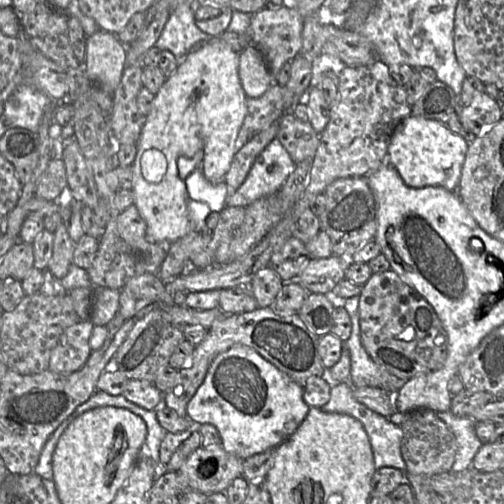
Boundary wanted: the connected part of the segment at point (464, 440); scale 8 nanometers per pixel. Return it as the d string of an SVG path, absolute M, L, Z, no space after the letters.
M450 410L436 413L450 427L456 438L457 451L451 472L467 470L472 466L475 455L483 445L475 431L477 421L471 417L455 416Z

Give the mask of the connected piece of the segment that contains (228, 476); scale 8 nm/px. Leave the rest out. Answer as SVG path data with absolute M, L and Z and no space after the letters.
M200 446L188 456L178 472L194 490L205 494L225 492L234 479L242 477L244 460L228 453L222 446Z

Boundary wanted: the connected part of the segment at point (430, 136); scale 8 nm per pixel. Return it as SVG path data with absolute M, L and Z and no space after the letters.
M411 114L395 128L390 138L387 163L396 169L408 187L423 188L426 186L435 186L458 194L462 167L468 147L469 143L463 137L453 133L446 124Z

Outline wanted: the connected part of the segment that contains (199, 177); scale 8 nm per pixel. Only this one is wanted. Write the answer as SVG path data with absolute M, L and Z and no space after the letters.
M202 161L185 179L191 200L206 203L212 212L221 212L227 206L228 188L225 182L213 184L202 172Z

